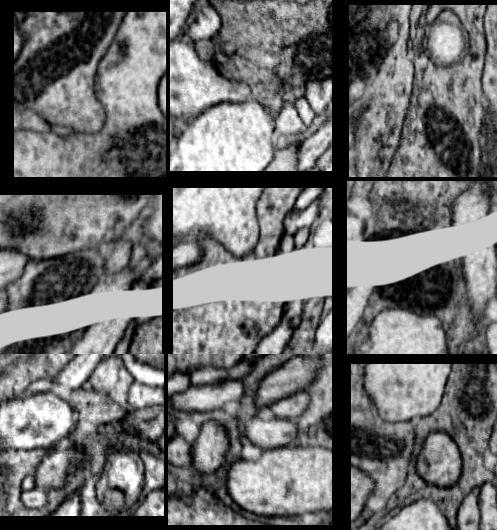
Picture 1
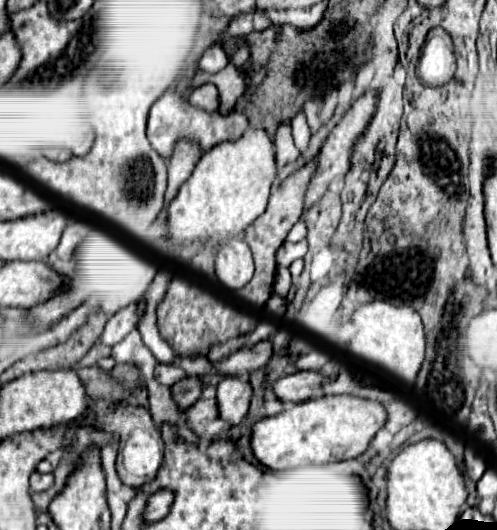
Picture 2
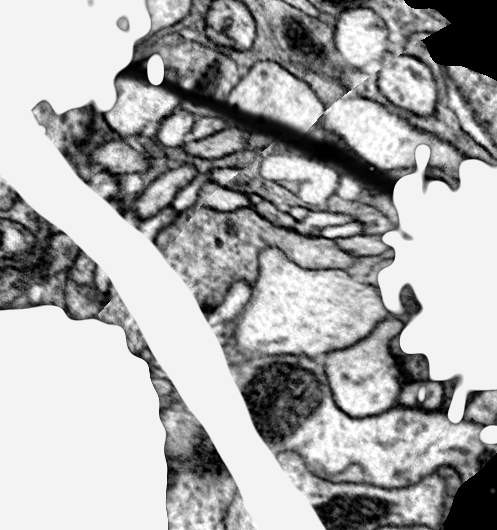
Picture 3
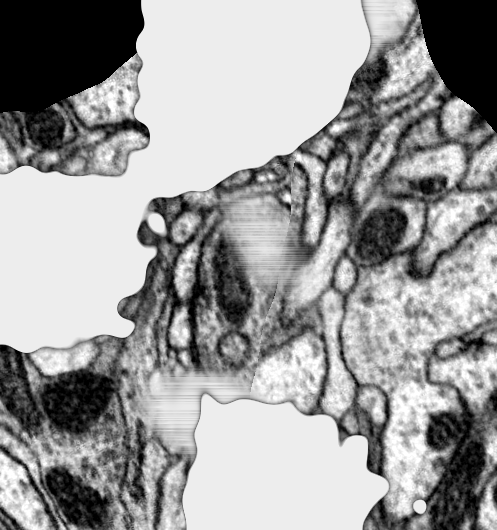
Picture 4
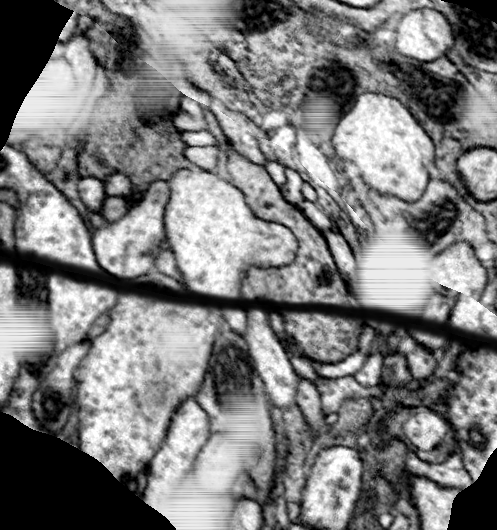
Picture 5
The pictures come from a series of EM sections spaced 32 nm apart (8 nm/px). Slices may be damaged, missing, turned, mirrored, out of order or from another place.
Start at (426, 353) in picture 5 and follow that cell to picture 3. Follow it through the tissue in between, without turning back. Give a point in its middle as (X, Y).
(101, 186)

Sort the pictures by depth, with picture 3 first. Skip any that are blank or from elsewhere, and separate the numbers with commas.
3, 1, 5, 2, 4

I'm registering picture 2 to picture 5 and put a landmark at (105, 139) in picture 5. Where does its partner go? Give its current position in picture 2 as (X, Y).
(262, 48)

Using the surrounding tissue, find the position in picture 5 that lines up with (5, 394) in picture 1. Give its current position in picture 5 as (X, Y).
(300, 496)

